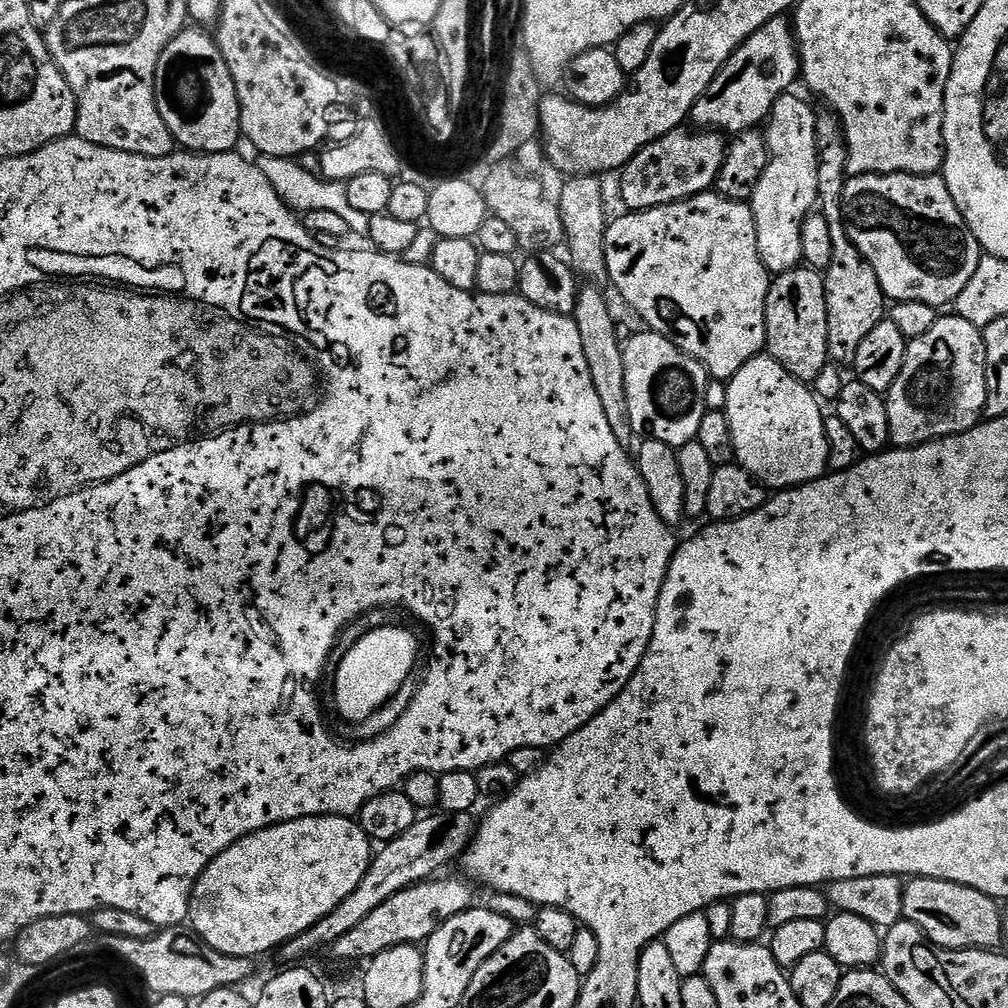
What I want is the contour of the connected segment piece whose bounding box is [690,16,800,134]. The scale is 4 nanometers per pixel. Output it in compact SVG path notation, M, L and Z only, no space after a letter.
M776 16L766 26L762 26L738 49L722 66L722 70L706 86L702 98L692 107L691 123L700 130L715 130L721 134L751 132L763 125L772 115L774 102L789 91L788 88L800 76L800 54L796 51L796 37L791 23L784 16Z

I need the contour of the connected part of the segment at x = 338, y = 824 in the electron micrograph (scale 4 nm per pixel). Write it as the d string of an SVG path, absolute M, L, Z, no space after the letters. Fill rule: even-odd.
M307 816L246 834L246 838L222 850L196 880L188 907L191 931L227 956L260 958L263 952L275 953L287 940L310 930L326 914L342 906L358 890L358 882L366 878L373 855L373 841L350 816Z

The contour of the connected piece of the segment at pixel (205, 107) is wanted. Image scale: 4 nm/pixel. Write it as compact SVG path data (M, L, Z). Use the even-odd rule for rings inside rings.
M196 26L185 27L168 43L166 50L162 50L156 67L158 114L162 114L162 122L166 122L170 134L181 149L201 154L231 152L237 147L236 143L242 140L238 94L234 90L234 78L230 78L230 70L215 39L204 32L207 31Z

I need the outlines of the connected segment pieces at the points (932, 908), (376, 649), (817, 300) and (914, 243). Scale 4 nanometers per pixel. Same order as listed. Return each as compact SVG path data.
M925 876L909 879L905 883L902 898L904 919L914 922L914 926L922 929L930 944L953 950L999 949L1001 947L999 944L1004 940L1004 920L1000 917L1000 908L1001 905L991 896L982 894L970 886Z
M372 628L365 636L358 637L341 658L332 680L332 700L337 714L364 738L375 738L393 728L401 713L396 708L396 699L411 678L419 656L420 644L408 628Z
M797 266L779 273L769 283L768 297L762 305L768 342L767 355L781 364L794 378L815 382L829 364L826 342L826 290L824 277L814 268Z
M891 172L889 176L869 174L851 177L844 187L841 210L844 215L846 234L850 238L850 242L854 242L854 246L858 246L858 250L863 254L864 260L870 262L870 266L874 266L874 274L878 274L878 282L889 301L926 302L926 306L934 306L938 310L943 309L943 304L955 305L958 294L962 294L962 290L966 290L966 282L970 282L970 278L974 278L974 270L978 270L982 249L974 238L974 234L970 234L958 206L954 206L954 198L950 198L950 190L946 186L943 175L911 176L909 172Z

